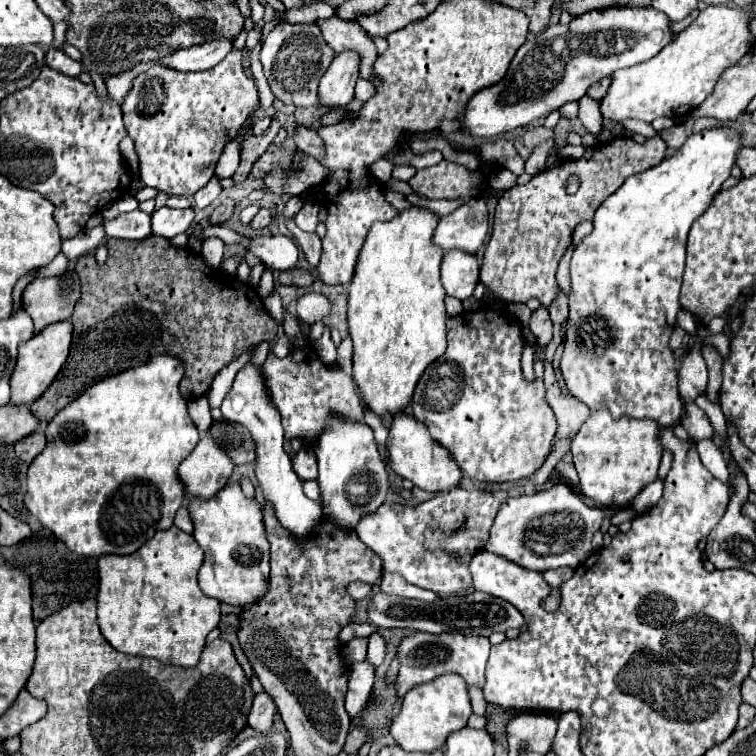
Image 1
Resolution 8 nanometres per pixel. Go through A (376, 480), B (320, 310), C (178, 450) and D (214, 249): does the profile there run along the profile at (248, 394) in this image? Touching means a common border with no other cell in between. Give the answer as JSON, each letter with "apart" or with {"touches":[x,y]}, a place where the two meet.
{"A":{"touches":[321,508]},"B":"apart","C":"apart","D":"apart"}

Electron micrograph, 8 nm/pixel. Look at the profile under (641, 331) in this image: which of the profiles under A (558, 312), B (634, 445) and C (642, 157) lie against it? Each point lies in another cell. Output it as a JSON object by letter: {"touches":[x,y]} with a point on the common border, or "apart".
{"A":{"touches":[568,308]},"B":{"touches":[627,416]},"C":{"touches":[623,183]}}

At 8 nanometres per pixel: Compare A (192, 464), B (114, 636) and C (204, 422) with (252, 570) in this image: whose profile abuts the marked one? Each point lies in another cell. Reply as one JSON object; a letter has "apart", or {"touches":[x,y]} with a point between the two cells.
{"A":{"touches":[215,493]},"B":{"touches":[198,570]},"C":"apart"}

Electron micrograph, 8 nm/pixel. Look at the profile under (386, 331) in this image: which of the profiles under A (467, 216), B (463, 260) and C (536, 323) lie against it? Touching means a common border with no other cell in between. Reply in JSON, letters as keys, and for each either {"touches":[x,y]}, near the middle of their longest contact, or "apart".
{"A":{"touches":[433,235]},"B":{"touches":[440,274]},"C":"apart"}

